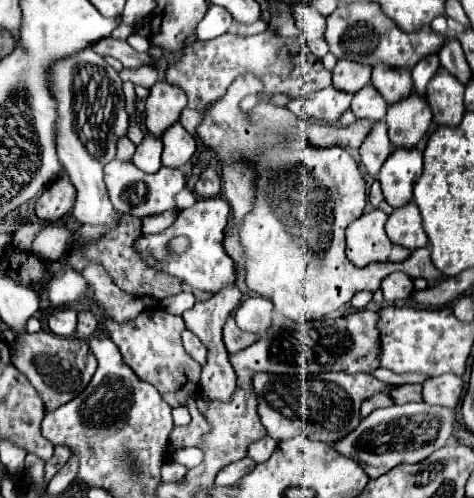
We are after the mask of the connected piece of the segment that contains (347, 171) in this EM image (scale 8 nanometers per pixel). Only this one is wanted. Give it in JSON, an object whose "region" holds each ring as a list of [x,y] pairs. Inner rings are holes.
{"region":[[[248,72],[248,74],[238,76],[230,84],[230,88],[222,96],[222,100],[218,98],[218,102],[212,102],[206,110],[202,110],[202,122],[198,124],[196,132],[214,150],[222,150],[222,152],[228,150],[238,156],[254,160],[254,168],[258,172],[258,198],[256,198],[252,212],[248,212],[244,216],[242,228],[240,228],[240,242],[248,256],[246,284],[252,292],[256,292],[260,296],[268,296],[274,302],[274,310],[284,314],[286,318],[294,318],[296,322],[310,322],[310,320],[324,318],[330,312],[346,306],[356,292],[360,292],[360,290],[376,292],[380,288],[380,282],[396,270],[400,270],[412,278],[426,278],[430,282],[442,278],[442,272],[430,262],[428,248],[414,250],[408,260],[398,262],[398,264],[374,262],[364,268],[358,268],[346,258],[344,230],[350,222],[354,222],[356,218],[362,216],[364,206],[366,206],[366,180],[360,172],[360,166],[344,148],[314,150],[308,142],[306,132],[300,128],[300,120],[290,110],[274,106],[268,98],[266,90],[262,90],[262,82],[258,82],[258,78],[254,78],[254,74]],[[248,94],[260,94],[262,100],[252,110],[244,112],[240,108],[240,102]],[[310,194],[330,194],[330,202],[334,202],[334,218],[330,218],[330,242],[326,242],[326,250],[322,250],[322,254],[314,254],[314,250],[310,250],[310,246],[306,246],[306,242],[302,242],[302,238],[298,238],[298,230],[294,230],[294,206],[298,206],[298,202],[302,202],[302,198],[310,198]]]}

